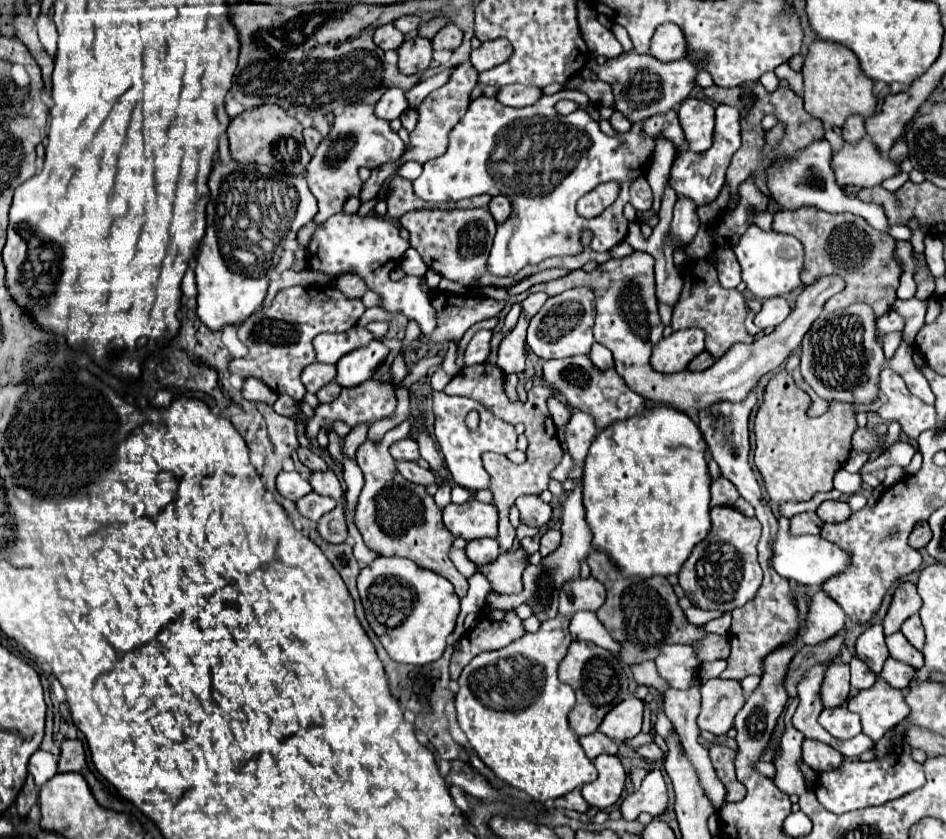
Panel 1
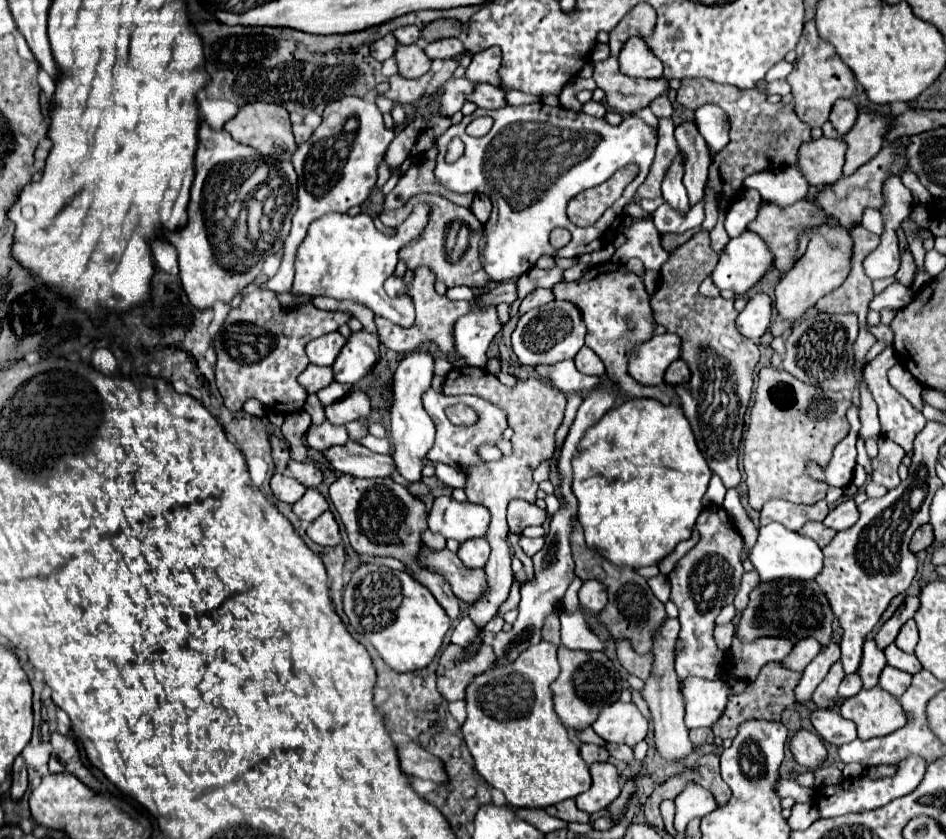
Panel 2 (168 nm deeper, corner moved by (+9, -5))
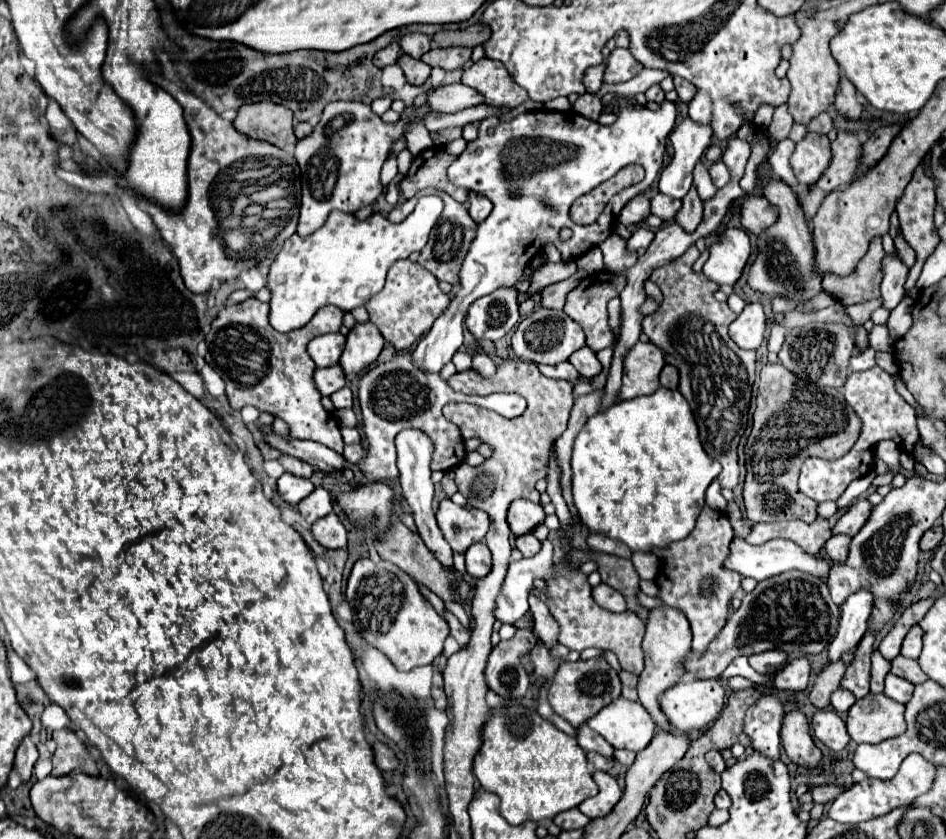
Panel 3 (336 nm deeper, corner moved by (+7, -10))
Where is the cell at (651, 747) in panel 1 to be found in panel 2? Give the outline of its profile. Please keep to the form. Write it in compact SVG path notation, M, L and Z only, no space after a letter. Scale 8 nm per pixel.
M607 744L607 750L617 760L623 760L623 762L633 762L635 760L631 746L625 746L625 744Z

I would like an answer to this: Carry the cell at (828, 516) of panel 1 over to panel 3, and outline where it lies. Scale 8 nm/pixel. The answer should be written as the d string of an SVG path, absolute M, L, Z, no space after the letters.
M855 501L837 521L837 525L833 527L833 533L845 533L845 535L855 535L859 533L859 529L867 523L869 515L871 515L873 505L869 501Z

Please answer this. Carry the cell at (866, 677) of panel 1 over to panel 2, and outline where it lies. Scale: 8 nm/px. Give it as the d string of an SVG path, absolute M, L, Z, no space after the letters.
M847 674L839 686L839 696L841 698L849 698L849 696L855 696L859 690L861 690L861 678L857 674Z

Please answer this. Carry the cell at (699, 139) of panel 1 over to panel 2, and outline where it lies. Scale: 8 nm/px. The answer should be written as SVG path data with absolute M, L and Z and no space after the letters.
M683 122L675 128L675 140L683 156L683 184L689 194L689 202L699 202L705 194L707 168L711 164L709 148L699 134L695 122Z

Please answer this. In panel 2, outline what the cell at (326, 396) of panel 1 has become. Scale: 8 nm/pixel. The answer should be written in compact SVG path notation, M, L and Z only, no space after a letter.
M331 382L329 386L325 386L323 390L319 390L317 392L317 398L319 398L319 402L323 404L323 406L327 406L327 404L333 404L333 402L337 402L337 400L341 400L343 396L347 396L349 392L351 392L351 384L339 384L339 382Z

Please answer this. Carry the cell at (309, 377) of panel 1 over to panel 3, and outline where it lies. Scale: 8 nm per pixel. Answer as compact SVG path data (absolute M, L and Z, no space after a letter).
M341 365L315 369L315 385L321 391L321 395L333 395L335 391L343 389L347 385L347 381L345 381L345 373L343 373Z

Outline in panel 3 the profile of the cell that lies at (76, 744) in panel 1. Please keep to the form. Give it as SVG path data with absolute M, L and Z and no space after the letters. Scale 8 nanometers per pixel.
M63 727L53 733L57 741L57 751L53 753L53 775L63 777L75 769L79 771L99 771L97 763L89 755L87 745L75 735L73 729Z

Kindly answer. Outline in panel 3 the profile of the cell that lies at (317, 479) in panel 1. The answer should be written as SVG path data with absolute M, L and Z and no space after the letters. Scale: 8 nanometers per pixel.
M281 455L279 457L279 463L285 467L285 471L289 471L289 473L293 473L297 477L309 479L313 475L313 469L311 469L309 463L303 463L303 461L299 461L299 459L291 457L291 455Z

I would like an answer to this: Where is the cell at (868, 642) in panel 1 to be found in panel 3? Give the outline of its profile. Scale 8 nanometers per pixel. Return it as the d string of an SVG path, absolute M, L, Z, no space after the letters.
M873 651L871 655L871 693L883 693L883 681L889 673L889 661L879 653Z

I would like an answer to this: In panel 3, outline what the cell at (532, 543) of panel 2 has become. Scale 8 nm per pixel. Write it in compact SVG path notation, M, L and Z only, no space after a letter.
M527 533L527 535L519 537L515 545L517 545L517 549L523 553L523 557L533 557L533 555L539 551L539 547L541 547L539 539L537 539L533 533Z

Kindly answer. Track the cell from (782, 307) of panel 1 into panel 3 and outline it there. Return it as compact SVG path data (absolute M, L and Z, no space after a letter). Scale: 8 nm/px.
M749 303L741 311L741 315L729 325L731 339L741 349L755 351L763 343L765 335L765 313L759 303Z

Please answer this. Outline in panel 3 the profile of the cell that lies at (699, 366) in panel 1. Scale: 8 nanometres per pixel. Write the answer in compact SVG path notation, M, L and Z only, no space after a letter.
M665 365L661 369L659 379L661 379L661 385L667 387L667 389L677 389L677 385L679 385L679 373L677 373L677 369L673 365Z

